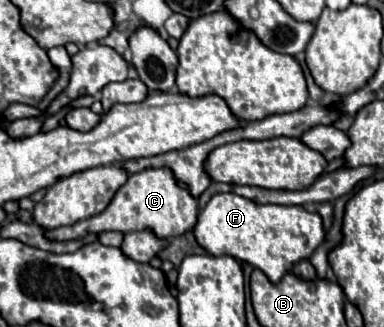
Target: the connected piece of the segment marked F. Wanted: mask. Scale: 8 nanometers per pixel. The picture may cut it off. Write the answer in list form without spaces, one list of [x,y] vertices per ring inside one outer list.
[[[228,192],[214,194],[206,208],[200,210],[194,238],[208,254],[228,254],[236,260],[248,262],[260,268],[276,284],[286,272],[290,272],[292,264],[310,258],[310,254],[322,244],[324,230],[322,218],[316,212],[304,210],[302,206],[258,204]]]

